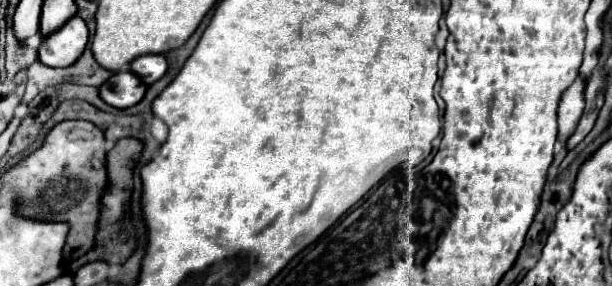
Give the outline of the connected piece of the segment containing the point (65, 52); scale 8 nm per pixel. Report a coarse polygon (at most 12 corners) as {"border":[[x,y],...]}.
{"border":[[73,16],[39,46],[39,60],[67,68],[89,42],[87,24]]}

